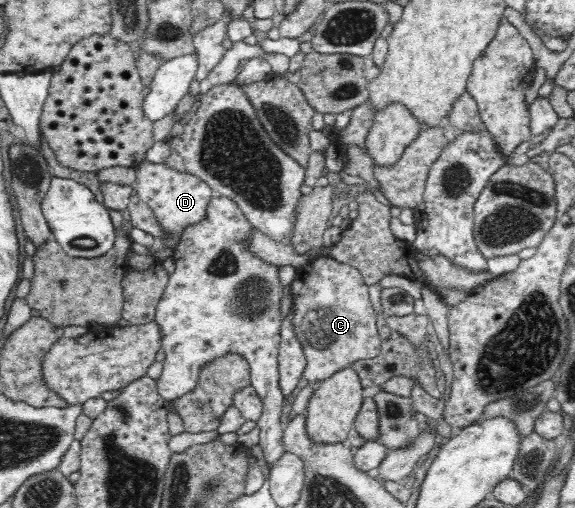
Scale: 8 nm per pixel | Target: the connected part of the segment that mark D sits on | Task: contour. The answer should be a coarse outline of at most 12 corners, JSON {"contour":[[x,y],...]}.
{"contour":[[165,163],[136,166],[133,188],[174,250],[215,195]]}

